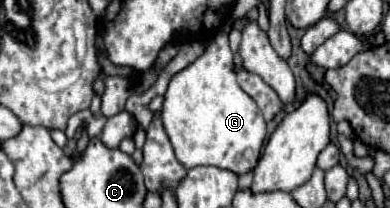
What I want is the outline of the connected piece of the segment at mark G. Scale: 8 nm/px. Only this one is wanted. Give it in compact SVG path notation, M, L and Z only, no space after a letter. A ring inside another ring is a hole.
M220 34L204 54L172 76L160 110L176 158L186 166L218 166L244 174L254 170L266 138L266 120L256 102L238 86L228 36Z

